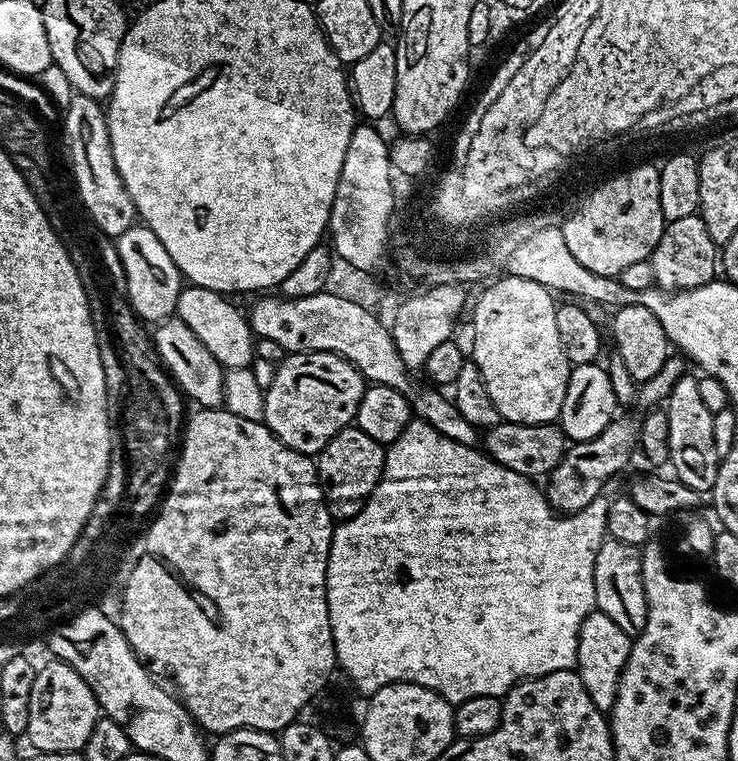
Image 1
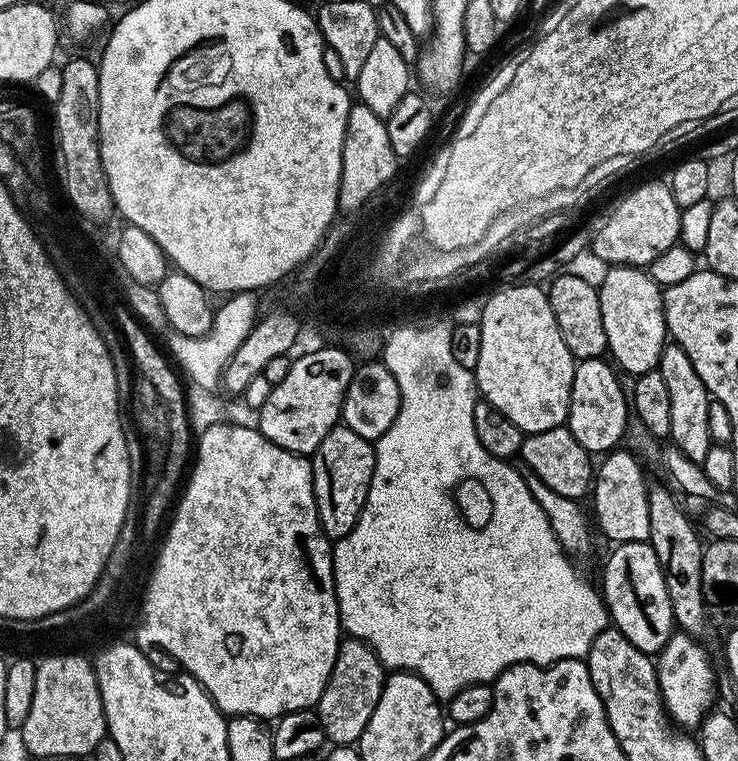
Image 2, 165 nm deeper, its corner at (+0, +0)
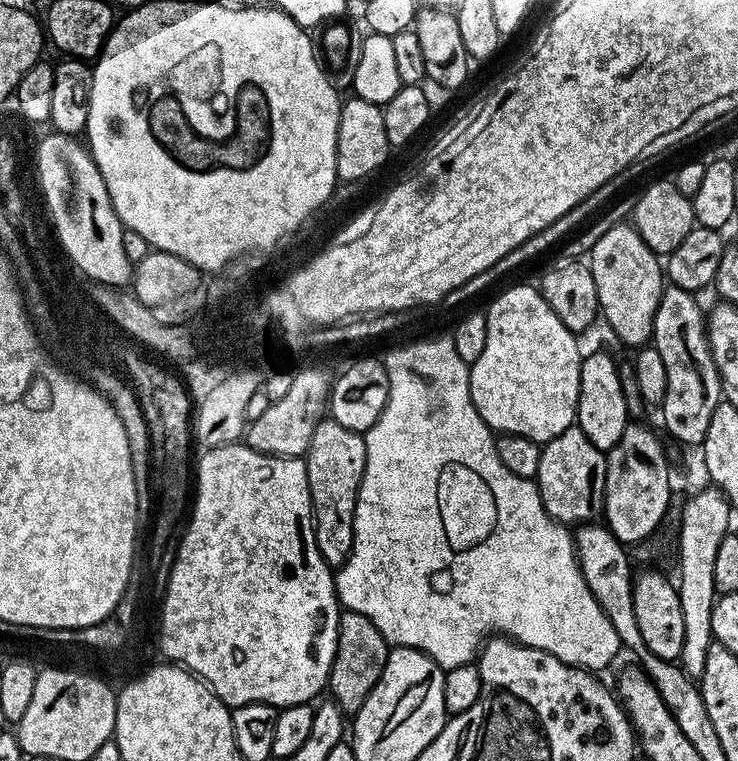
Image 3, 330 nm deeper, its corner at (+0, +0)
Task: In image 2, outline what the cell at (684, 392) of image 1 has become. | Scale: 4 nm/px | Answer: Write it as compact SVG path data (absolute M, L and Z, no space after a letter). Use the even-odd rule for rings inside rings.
M672 342L660 355L658 371L666 378L666 386L670 390L670 440L678 450L696 464L703 465L706 454L714 441L710 438L710 397L702 378L698 378L698 370L690 366L690 358L686 358L686 350L682 350Z

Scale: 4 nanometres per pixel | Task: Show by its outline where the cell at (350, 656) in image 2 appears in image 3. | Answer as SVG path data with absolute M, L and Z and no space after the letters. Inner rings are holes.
M341 611L336 653L326 688L331 699L339 704L340 711L344 713L345 717L355 717L356 712L362 710L362 702L366 702L366 698L370 698L370 690L374 690L374 686L386 666L389 651L390 645L387 638L380 633L378 626L374 626L374 622L370 622L370 618L366 618L366 614Z

